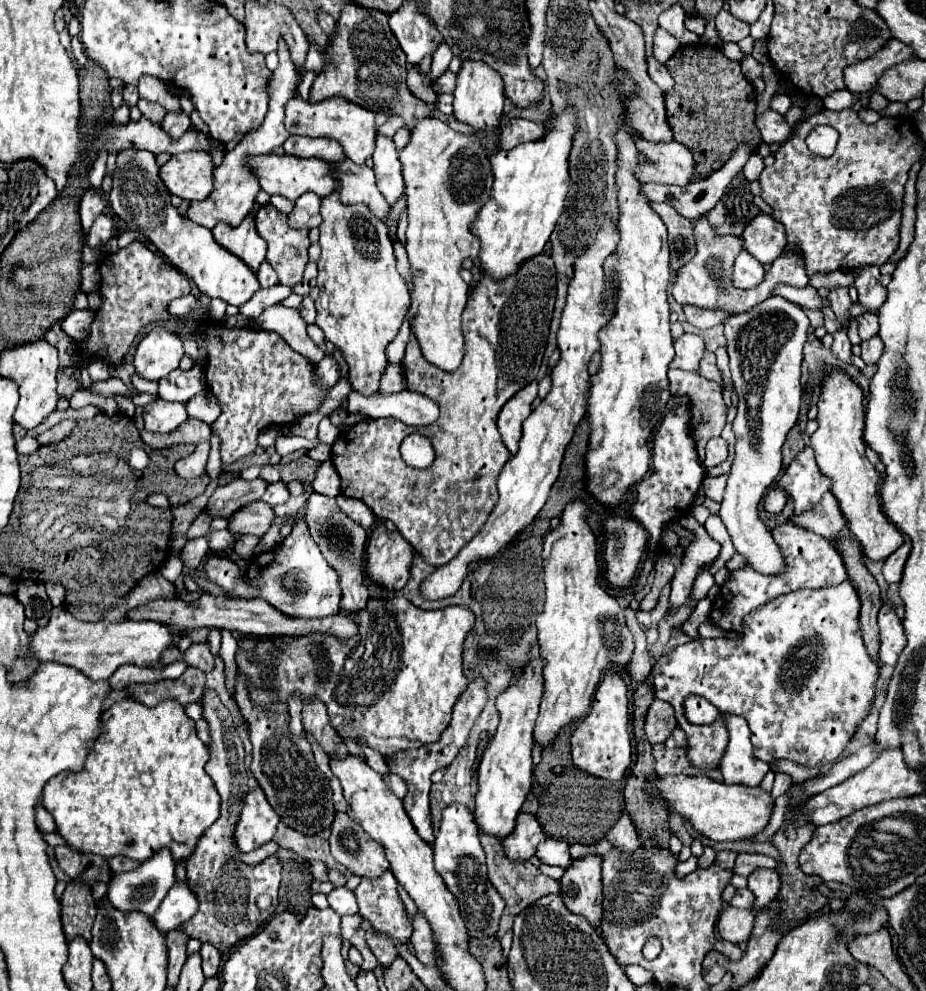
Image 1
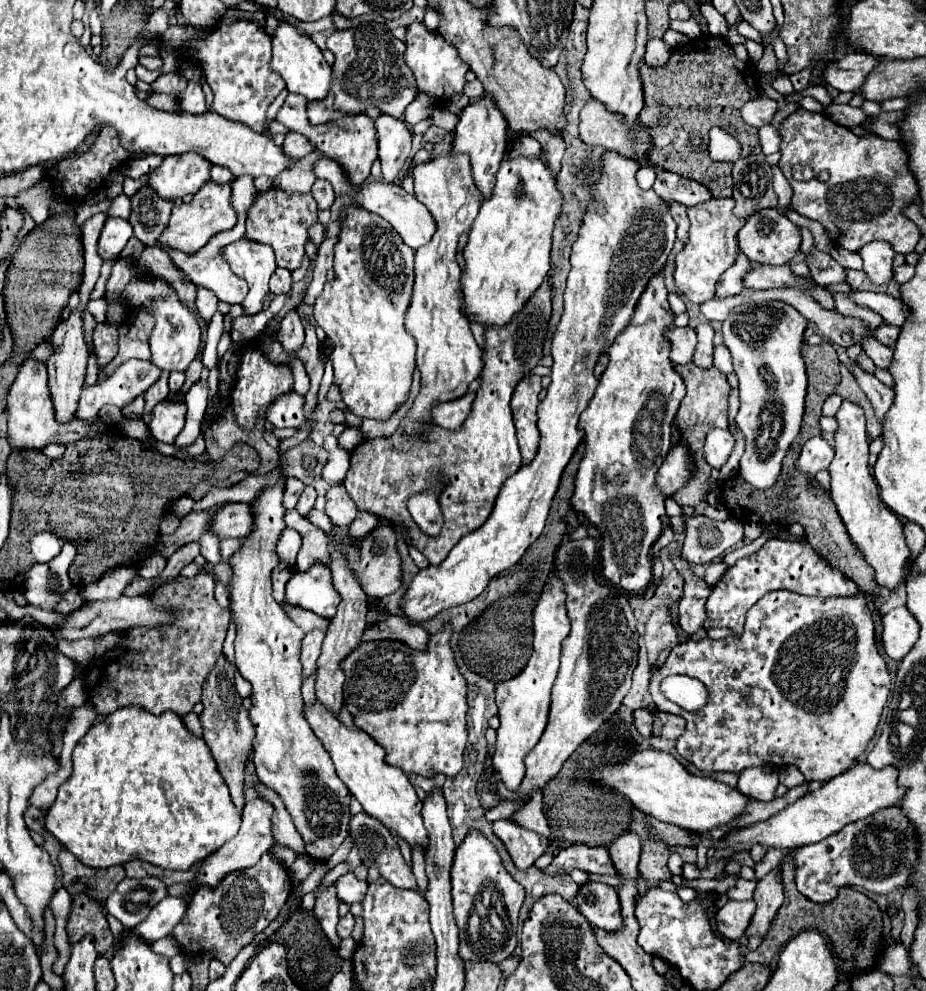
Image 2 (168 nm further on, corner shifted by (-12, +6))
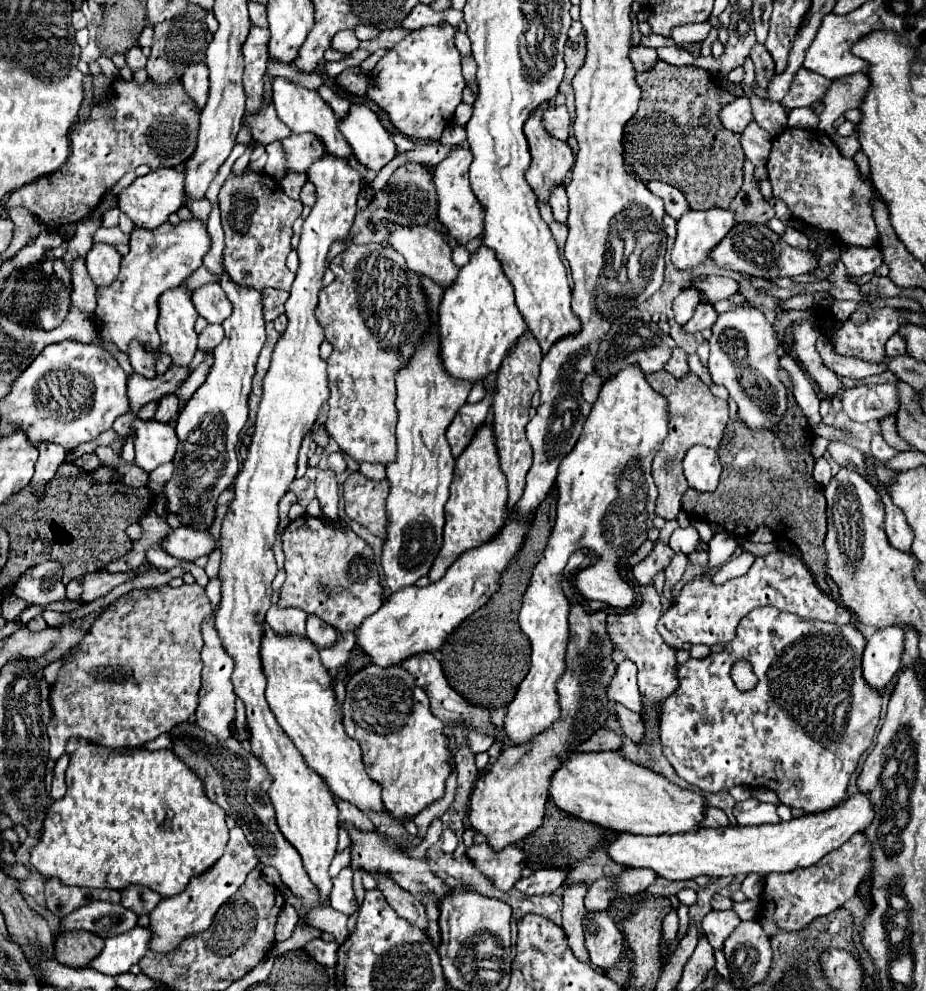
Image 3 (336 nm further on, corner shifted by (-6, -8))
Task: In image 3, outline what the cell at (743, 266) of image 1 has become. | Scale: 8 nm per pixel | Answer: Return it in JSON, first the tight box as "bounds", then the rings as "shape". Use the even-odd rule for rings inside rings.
{"bounds":[682,302,718,334],"shape":[[[702,302],[702,304],[696,306],[694,316],[692,316],[682,328],[684,328],[686,334],[694,334],[694,332],[700,332],[700,330],[704,330],[704,328],[710,328],[712,322],[716,322],[716,318],[718,318],[718,314],[714,312],[712,304]]]}

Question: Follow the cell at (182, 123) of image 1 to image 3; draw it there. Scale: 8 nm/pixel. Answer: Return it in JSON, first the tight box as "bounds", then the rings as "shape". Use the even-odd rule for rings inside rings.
{"bounds":[182,62,208,108],"shape":[[[206,62],[190,64],[182,74],[182,84],[184,84],[186,92],[196,100],[198,108],[202,108],[208,98],[208,66],[206,66]]]}

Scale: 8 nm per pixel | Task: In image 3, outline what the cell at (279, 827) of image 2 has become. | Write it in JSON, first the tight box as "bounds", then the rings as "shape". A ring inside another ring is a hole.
{"bounds":[172,720,320,906],"shape":[[[186,720],[182,724],[172,726],[172,752],[202,780],[204,794],[216,802],[220,808],[224,808],[228,818],[234,818],[236,824],[244,830],[246,840],[254,846],[258,860],[264,866],[274,866],[282,882],[298,896],[304,904],[320,906],[316,902],[316,888],[312,882],[308,882],[308,876],[304,874],[304,866],[300,862],[300,856],[292,846],[288,846],[288,840],[280,834],[274,818],[274,806],[268,796],[268,788],[272,784],[272,776],[268,774],[266,766],[254,758],[236,738],[218,740],[214,734],[202,730],[194,720]]]}

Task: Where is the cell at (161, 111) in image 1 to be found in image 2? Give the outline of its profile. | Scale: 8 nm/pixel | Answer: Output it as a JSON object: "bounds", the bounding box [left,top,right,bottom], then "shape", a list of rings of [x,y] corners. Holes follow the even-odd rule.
{"bounds":[150,72,186,98],"shape":[[[170,72],[170,74],[160,74],[158,80],[154,80],[150,84],[152,92],[160,92],[160,94],[170,94],[174,98],[178,98],[186,88],[186,80],[182,74],[178,72]]]}

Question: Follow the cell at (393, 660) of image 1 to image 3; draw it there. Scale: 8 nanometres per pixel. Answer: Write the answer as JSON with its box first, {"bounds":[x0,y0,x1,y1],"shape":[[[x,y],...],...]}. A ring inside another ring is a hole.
{"bounds":[344,666,450,824],"shape":[[[366,666],[358,674],[354,674],[346,684],[346,698],[344,698],[344,730],[350,738],[354,738],[362,748],[362,762],[368,776],[382,786],[382,804],[384,810],[400,824],[412,820],[418,812],[426,806],[434,804],[444,796],[444,782],[450,776],[450,752],[446,748],[446,738],[442,736],[444,724],[430,712],[428,696],[414,684],[396,684],[398,670],[394,668],[392,674],[386,678],[384,670],[378,672],[376,666]]]}

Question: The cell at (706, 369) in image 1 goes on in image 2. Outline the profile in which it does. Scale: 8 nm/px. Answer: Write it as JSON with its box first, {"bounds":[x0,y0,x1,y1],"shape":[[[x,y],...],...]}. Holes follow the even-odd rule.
{"bounds":[694,322,714,368],"shape":[[[708,322],[696,326],[698,332],[698,348],[694,356],[694,364],[700,368],[712,368],[714,364],[714,330]]]}

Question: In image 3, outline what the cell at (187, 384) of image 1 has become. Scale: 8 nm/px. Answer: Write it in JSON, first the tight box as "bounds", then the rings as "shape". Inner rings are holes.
{"bounds":[154,394,180,422],"shape":[[[172,394],[172,396],[166,396],[166,398],[160,400],[154,418],[156,418],[158,422],[174,422],[176,416],[178,416],[178,412],[180,412],[180,402],[178,402],[178,398]]]}

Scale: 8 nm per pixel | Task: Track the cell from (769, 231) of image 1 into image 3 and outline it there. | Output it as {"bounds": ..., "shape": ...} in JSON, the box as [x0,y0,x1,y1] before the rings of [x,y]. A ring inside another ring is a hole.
{"bounds":[710,224,818,278],"shape":[[[734,224],[732,230],[710,250],[710,260],[714,260],[720,268],[756,278],[776,278],[776,276],[792,278],[798,274],[808,274],[818,266],[814,252],[788,246],[766,224]]]}

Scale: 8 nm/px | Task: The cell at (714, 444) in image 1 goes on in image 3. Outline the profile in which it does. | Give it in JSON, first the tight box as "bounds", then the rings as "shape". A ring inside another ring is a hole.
{"bounds":[684,446,722,492],"shape":[[[692,446],[684,460],[684,476],[690,488],[698,492],[714,492],[718,486],[718,478],[722,472],[716,450],[708,446]]]}

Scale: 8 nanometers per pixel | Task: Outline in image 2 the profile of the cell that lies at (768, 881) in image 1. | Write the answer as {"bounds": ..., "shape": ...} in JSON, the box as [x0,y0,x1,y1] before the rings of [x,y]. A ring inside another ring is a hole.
{"bounds":[746,870,784,950],"shape":[[[772,870],[762,880],[758,880],[754,900],[756,900],[758,908],[754,912],[750,930],[746,930],[748,950],[756,950],[760,946],[762,938],[766,936],[766,932],[770,928],[770,922],[772,922],[776,910],[784,902],[784,884],[782,884],[782,876],[778,870]]]}

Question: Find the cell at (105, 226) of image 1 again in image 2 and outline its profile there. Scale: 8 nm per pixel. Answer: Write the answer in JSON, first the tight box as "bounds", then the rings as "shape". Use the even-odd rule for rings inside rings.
{"bounds":[98,218,132,260],"shape":[[[108,218],[104,228],[102,228],[102,234],[100,234],[100,240],[98,240],[98,252],[104,260],[110,260],[110,258],[116,258],[122,248],[126,246],[126,242],[130,240],[132,236],[132,226],[128,220],[124,218]]]}

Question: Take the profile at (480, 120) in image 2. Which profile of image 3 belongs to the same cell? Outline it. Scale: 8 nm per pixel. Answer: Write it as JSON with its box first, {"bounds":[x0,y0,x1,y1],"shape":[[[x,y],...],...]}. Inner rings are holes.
{"bounds":[434,146,484,246],"shape":[[[458,146],[458,150],[454,150],[434,170],[434,184],[438,194],[438,220],[446,228],[446,234],[454,238],[460,246],[466,246],[472,238],[482,234],[482,220],[484,220],[484,210],[480,210],[480,202],[476,202],[476,196],[468,186],[468,162],[472,162],[468,146]]]}

